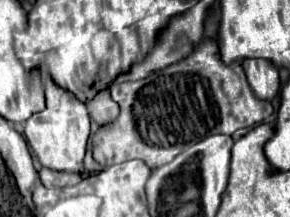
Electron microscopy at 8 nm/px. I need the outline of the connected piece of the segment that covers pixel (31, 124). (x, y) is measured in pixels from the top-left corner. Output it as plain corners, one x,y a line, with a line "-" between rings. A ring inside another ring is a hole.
44,76
44,90
46,90
46,108
38,114
32,114
26,120
24,136
44,168
82,174
82,172
86,172
84,154
86,154
86,144
88,144
88,136
90,136
88,110
80,100
76,100
74,94
60,90
50,80
50,76

